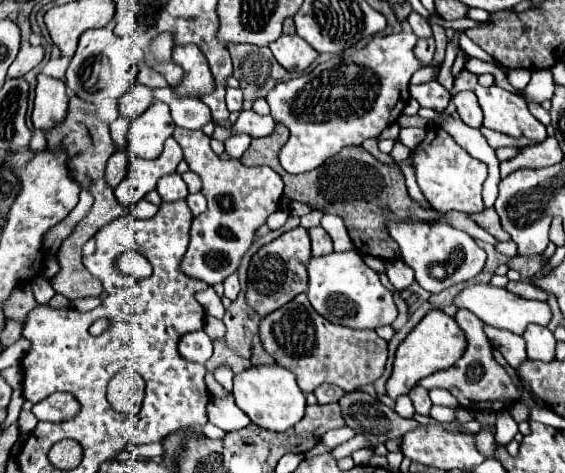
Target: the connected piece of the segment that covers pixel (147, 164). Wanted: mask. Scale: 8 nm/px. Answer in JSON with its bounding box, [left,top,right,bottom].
[115,137,183,207]

